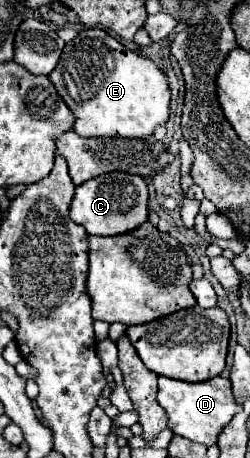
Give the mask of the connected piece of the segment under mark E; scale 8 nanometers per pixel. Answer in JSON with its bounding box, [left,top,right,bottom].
[49,29,169,139]

